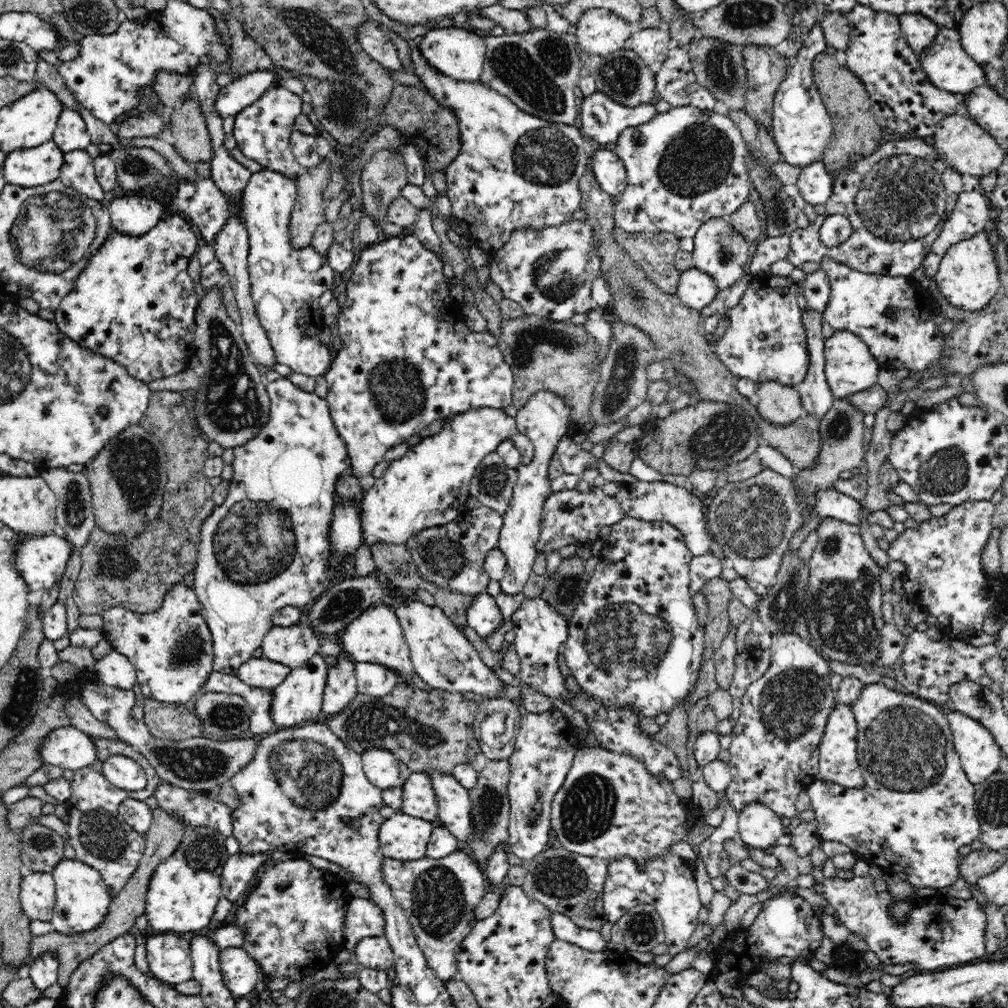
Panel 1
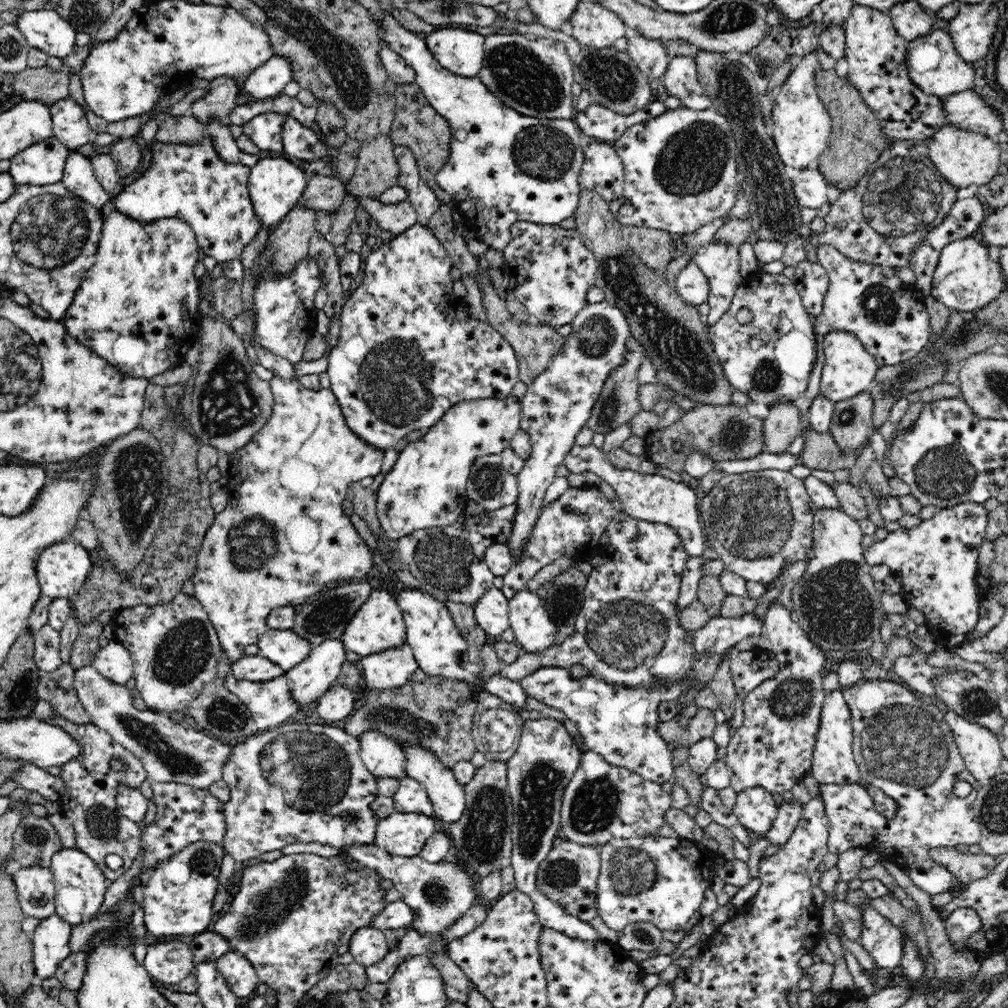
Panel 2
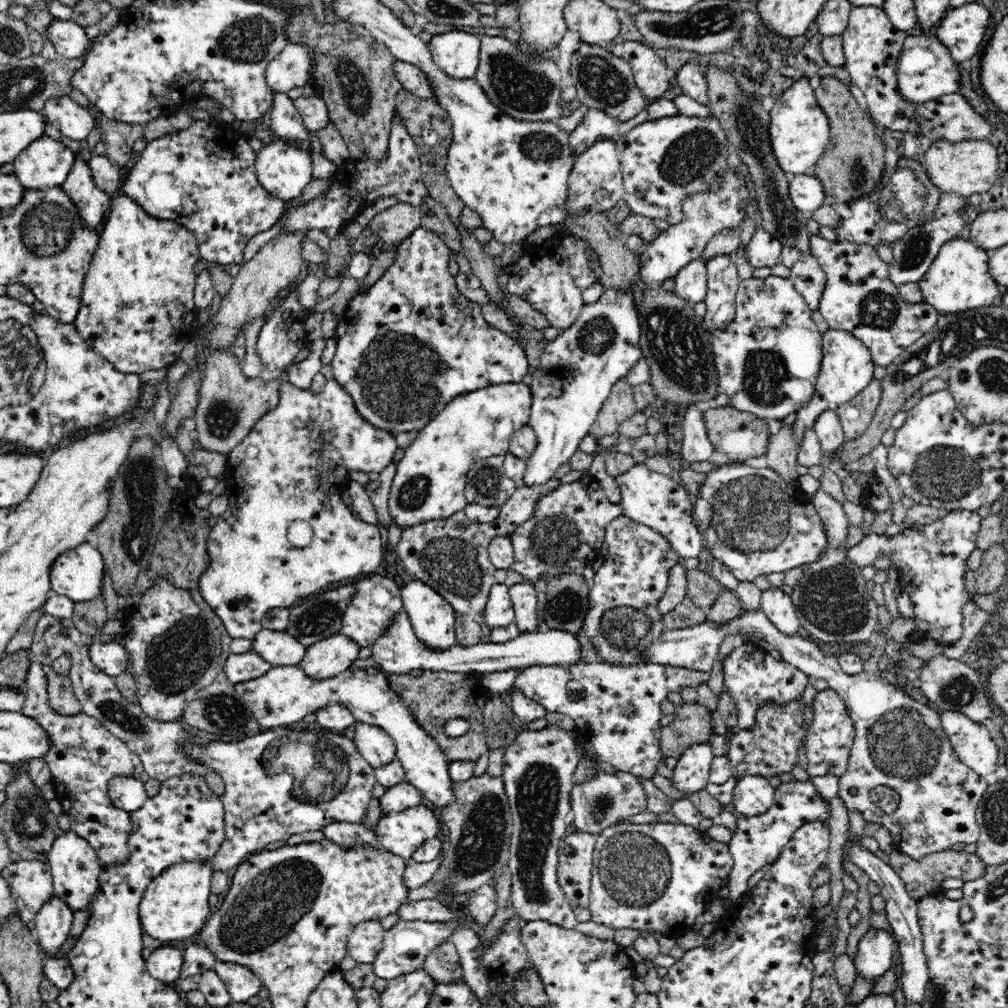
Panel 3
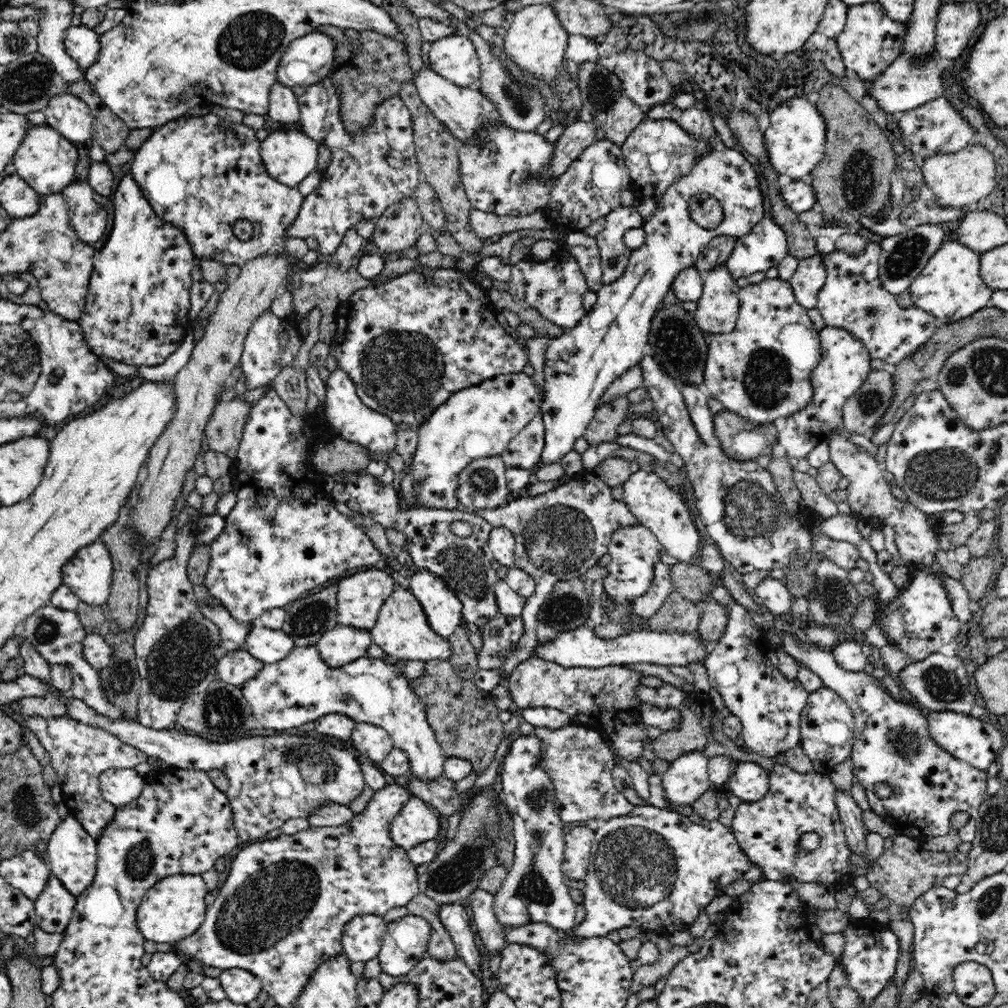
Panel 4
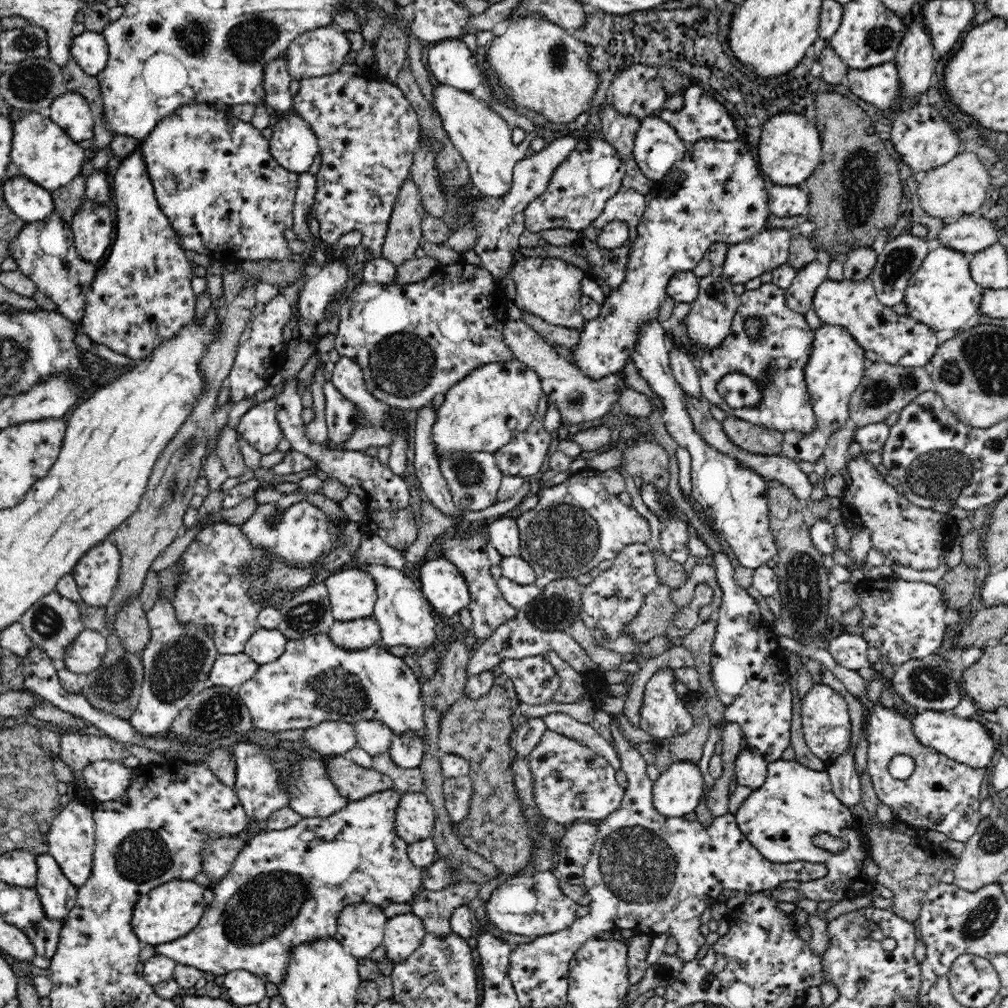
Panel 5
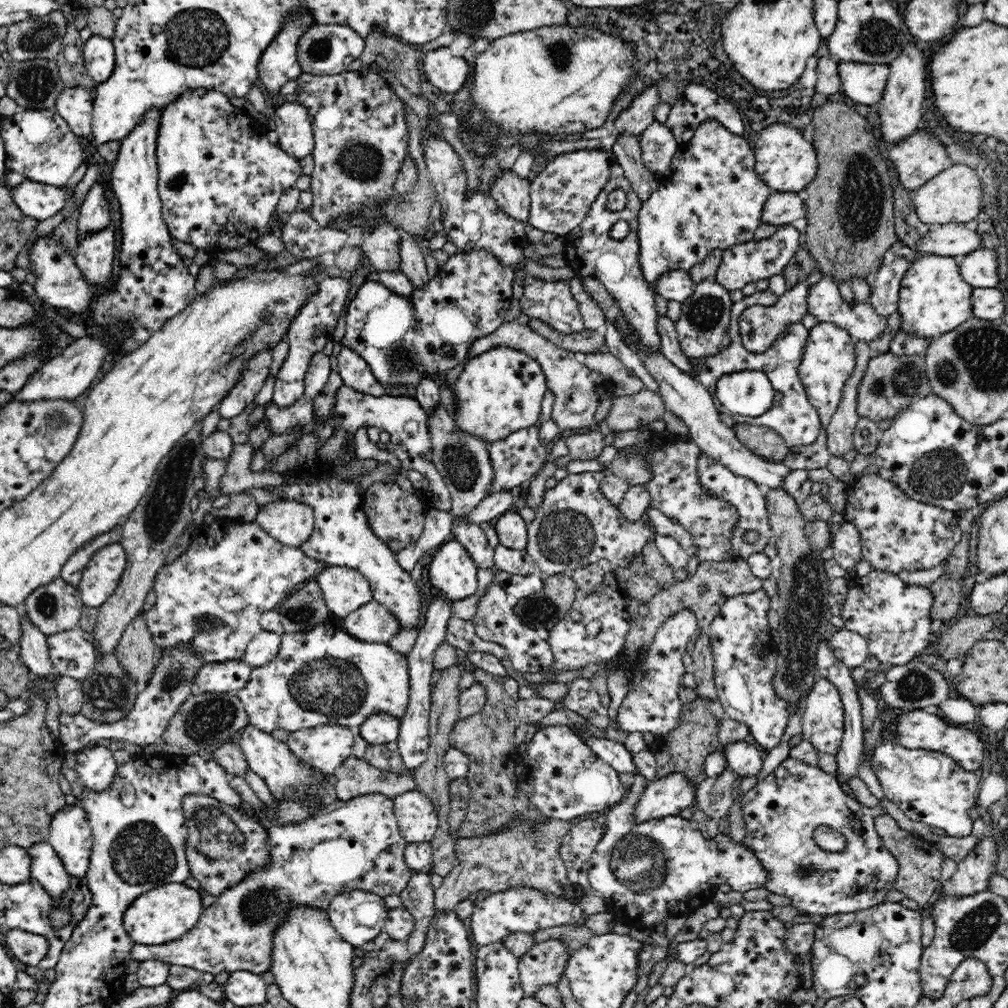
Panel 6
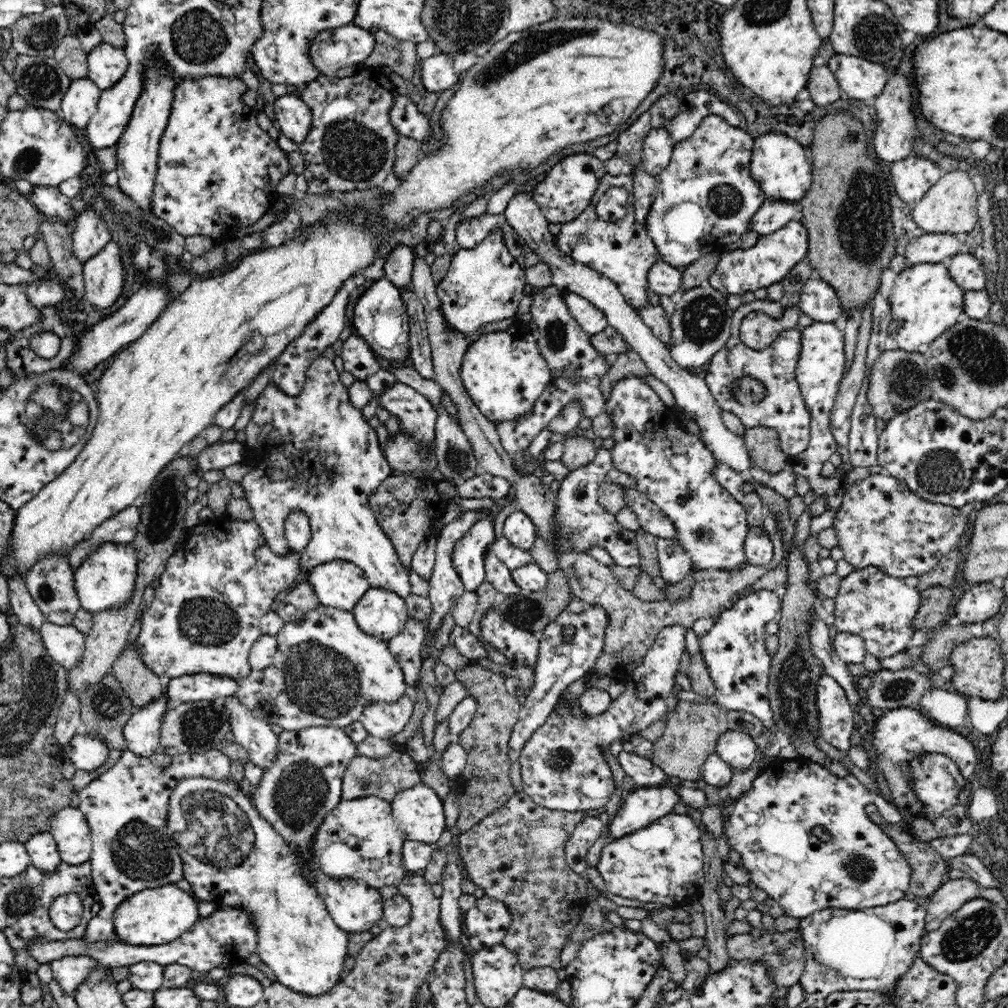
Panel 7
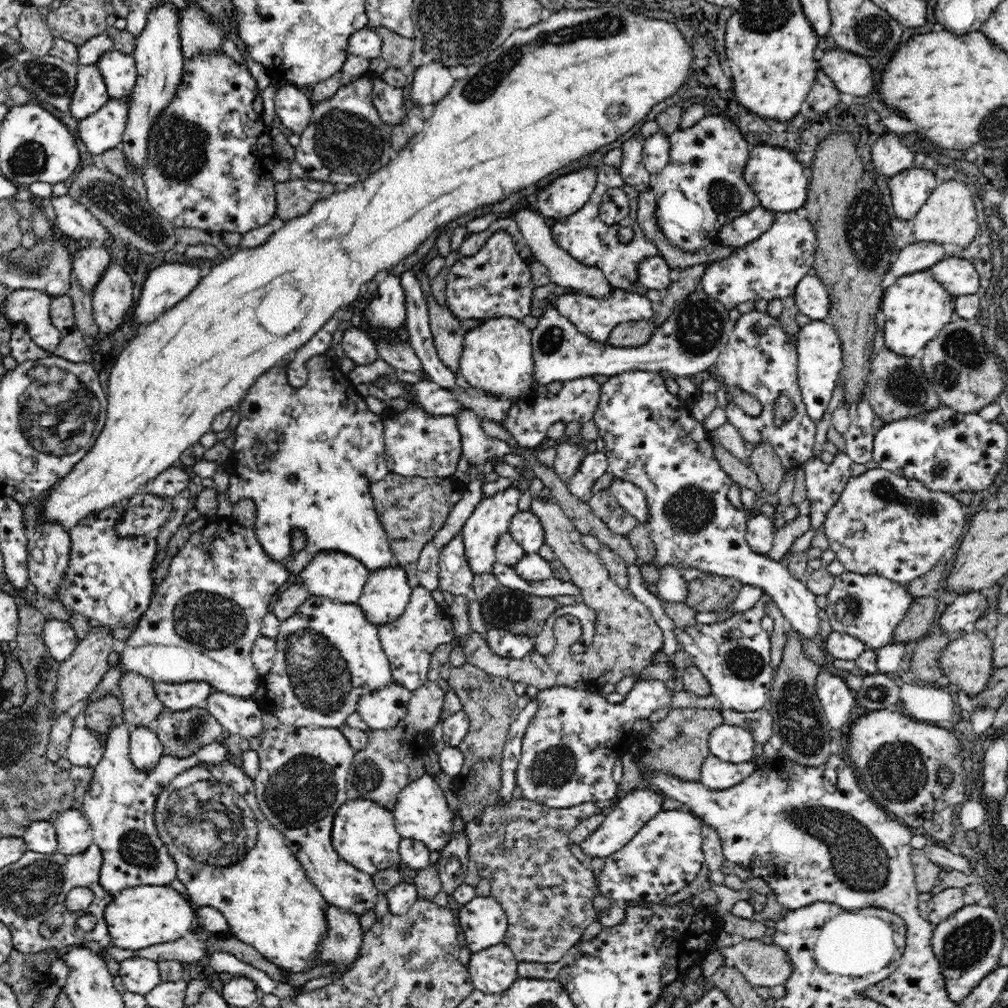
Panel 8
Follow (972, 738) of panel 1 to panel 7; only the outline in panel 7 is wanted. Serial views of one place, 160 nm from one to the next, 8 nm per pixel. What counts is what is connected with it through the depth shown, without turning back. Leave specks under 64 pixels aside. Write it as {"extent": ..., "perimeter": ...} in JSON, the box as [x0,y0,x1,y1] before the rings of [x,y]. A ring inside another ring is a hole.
{"extent":[872,707,978,819],"perimeter":[[[898,707],[885,710],[885,714],[875,724],[876,730],[872,734],[872,746],[880,754],[876,768],[880,768],[880,774],[888,783],[892,802],[908,819],[911,819],[911,815],[920,810],[920,801],[914,797],[914,791],[910,789],[908,779],[905,778],[906,764],[914,756],[932,753],[949,756],[959,766],[964,778],[974,778],[974,768],[976,768],[978,757],[976,755],[977,750],[972,746],[972,742],[968,738],[964,738],[962,734],[952,732],[952,730],[932,722],[919,708]]]}

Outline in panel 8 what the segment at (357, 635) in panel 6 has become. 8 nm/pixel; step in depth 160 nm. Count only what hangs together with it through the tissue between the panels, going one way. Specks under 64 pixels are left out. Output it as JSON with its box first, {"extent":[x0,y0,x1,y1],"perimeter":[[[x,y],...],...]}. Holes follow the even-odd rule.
{"extent":[358,564,411,627],"perimeter":[[[398,564],[371,572],[358,606],[374,627],[398,622],[411,596],[406,571]]]}

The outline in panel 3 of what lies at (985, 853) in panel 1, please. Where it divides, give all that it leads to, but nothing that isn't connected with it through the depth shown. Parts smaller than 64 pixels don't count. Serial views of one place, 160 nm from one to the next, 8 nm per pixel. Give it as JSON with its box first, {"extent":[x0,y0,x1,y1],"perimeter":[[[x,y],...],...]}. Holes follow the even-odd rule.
{"extent":[889,848,987,900],"perimeter":[[[894,848],[889,856],[889,866],[900,875],[909,895],[917,900],[934,892],[937,882],[943,882],[946,878],[960,878],[964,882],[976,880],[978,877],[984,876],[987,868],[987,865],[983,863],[983,860],[976,853],[971,854],[964,850],[946,849],[940,852],[930,853],[921,861],[916,861]]]}

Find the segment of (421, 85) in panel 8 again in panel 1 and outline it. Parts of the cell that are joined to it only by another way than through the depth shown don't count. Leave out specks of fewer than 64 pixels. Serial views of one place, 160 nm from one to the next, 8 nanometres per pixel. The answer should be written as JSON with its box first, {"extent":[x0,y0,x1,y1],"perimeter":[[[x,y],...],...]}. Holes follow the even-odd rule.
{"extent":[417,26,486,82],"perimeter":[[[459,26],[430,28],[417,47],[422,59],[428,61],[430,67],[454,81],[476,82],[482,74],[486,45],[482,38],[470,29]]]}

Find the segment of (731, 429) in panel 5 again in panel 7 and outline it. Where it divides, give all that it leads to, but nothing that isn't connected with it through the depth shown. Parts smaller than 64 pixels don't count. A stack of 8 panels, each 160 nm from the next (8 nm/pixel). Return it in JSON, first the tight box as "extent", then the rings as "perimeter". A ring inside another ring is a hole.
{"extent":[742,427,789,473],"perimeter":[[[767,427],[745,428],[742,437],[756,466],[770,473],[788,468],[789,456],[781,449],[778,431]]]}

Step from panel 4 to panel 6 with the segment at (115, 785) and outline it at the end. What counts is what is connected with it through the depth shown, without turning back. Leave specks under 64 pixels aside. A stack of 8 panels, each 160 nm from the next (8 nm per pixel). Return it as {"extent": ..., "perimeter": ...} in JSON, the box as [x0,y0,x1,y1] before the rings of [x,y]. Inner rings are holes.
{"extent":[76,742,119,793],"perimeter":[[[100,742],[76,753],[77,773],[85,788],[96,793],[109,789],[119,766],[112,757],[112,744]]]}

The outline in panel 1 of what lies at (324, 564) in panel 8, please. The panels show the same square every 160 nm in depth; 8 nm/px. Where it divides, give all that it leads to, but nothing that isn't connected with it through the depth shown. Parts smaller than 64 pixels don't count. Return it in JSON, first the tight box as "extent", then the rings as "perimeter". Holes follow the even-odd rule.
{"extent":[338,606,415,684],"perimeter":[[[373,606],[366,610],[358,620],[352,621],[340,633],[338,639],[343,650],[352,656],[354,662],[386,665],[398,675],[398,684],[413,684],[415,670],[411,662],[410,650],[403,635],[400,620],[390,606],[376,606],[376,608]]]}

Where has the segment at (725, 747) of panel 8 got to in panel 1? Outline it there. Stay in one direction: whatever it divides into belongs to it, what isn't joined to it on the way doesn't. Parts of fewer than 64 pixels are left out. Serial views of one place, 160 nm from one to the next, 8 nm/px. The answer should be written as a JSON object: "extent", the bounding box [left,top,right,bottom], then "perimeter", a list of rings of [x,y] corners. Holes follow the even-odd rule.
{"extent":[739,803,784,851],"perimeter":[[[762,803],[747,804],[739,812],[739,841],[746,848],[765,851],[784,835],[781,818]]]}

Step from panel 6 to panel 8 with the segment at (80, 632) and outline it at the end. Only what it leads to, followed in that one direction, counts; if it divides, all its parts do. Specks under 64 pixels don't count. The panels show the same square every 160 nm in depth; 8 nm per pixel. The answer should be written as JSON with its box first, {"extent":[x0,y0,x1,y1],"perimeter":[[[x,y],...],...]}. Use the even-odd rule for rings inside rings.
{"extent":[43,620,80,663],"perimeter":[[[47,620],[43,629],[43,642],[52,658],[62,663],[70,659],[80,641],[67,622]]]}

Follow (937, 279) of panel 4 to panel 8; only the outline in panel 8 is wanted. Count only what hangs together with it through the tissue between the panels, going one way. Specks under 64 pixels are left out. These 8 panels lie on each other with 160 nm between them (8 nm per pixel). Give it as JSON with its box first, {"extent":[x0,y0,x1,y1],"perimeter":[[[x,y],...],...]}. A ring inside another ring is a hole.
{"extent":[881,269,955,356],"perimeter":[[[930,269],[914,272],[913,274],[897,278],[895,283],[884,288],[881,298],[881,309],[885,316],[883,339],[887,347],[900,356],[922,356],[922,350],[934,337],[955,318],[955,297],[942,284],[938,283]]]}

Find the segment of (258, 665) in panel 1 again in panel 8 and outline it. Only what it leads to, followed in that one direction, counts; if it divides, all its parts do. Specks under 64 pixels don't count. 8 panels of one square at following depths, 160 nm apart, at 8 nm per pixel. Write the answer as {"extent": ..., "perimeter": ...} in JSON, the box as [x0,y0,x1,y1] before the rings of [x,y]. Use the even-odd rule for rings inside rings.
{"extent":[155,680,218,711],"perimeter":[[[194,680],[174,684],[155,683],[155,691],[166,711],[184,711],[195,706],[206,709],[207,698],[218,690],[209,682]]]}

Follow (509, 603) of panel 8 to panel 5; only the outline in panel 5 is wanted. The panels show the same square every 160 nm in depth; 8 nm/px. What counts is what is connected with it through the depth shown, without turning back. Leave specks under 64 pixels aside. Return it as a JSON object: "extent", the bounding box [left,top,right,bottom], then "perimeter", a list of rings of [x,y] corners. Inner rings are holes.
{"extent":[519,578,583,632],"perimeter":[[[572,578],[550,581],[540,596],[519,611],[523,612],[540,632],[567,632],[574,622],[581,620],[583,588],[578,580]]]}

